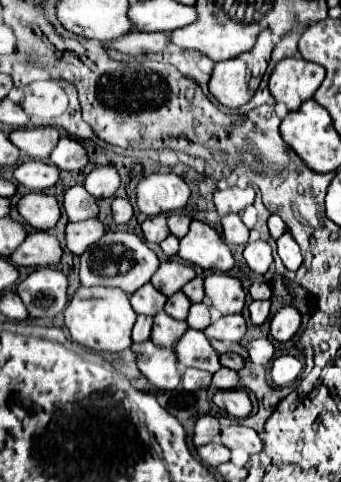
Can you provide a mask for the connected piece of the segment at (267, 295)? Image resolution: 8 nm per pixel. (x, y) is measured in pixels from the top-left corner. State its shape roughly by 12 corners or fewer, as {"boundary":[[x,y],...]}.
{"boundary":[[253,284],[249,294],[253,300],[271,300],[269,284]]}

